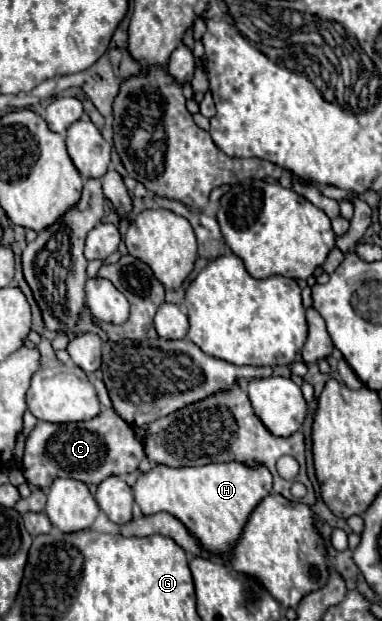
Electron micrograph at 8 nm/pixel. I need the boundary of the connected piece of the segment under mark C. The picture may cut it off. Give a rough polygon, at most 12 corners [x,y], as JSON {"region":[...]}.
{"region":[[109,407],[81,423],[37,423],[29,485],[99,485],[133,473],[137,429]]}

